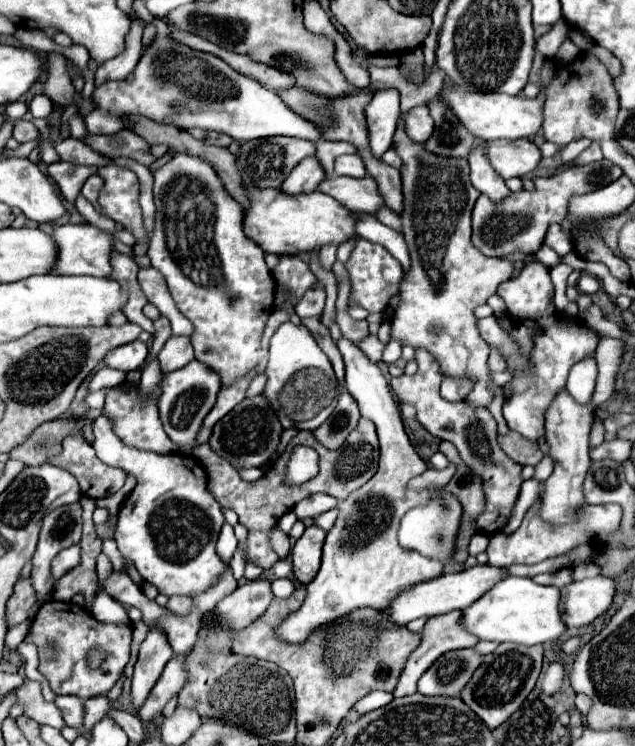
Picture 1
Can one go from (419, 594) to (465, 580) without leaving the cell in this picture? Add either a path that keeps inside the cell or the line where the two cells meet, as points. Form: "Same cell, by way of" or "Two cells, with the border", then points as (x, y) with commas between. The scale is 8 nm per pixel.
Same cell, by way of (442, 590)

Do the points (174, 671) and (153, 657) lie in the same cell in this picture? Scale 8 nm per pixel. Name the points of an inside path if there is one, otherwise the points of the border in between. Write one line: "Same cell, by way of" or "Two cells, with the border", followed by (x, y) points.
Two cells, with the border (138, 709), (146, 701), (146, 697), (148, 697), (152, 687), (160, 678), (168, 661), (176, 655)

